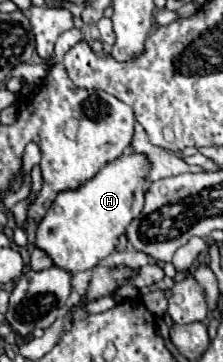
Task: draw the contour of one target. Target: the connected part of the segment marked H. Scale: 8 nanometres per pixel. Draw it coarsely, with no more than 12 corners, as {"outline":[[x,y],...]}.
{"outline":[[126,152],[60,192],[36,246],[76,274],[144,206],[150,162]]}

